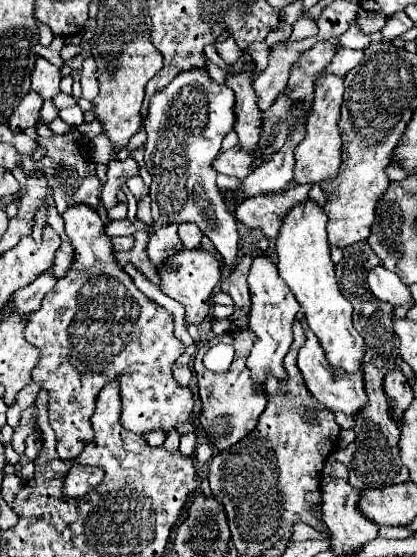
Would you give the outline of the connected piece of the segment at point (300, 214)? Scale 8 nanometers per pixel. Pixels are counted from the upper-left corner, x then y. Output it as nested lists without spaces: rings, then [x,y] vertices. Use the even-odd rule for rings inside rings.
[[[310,200],[292,208],[284,218],[274,248],[278,254],[278,274],[304,308],[306,322],[316,334],[328,362],[346,372],[362,370],[360,358],[364,354],[364,338],[354,330],[352,304],[340,294],[336,284],[334,264],[330,260],[330,244],[326,238],[326,216],[322,208]]]

